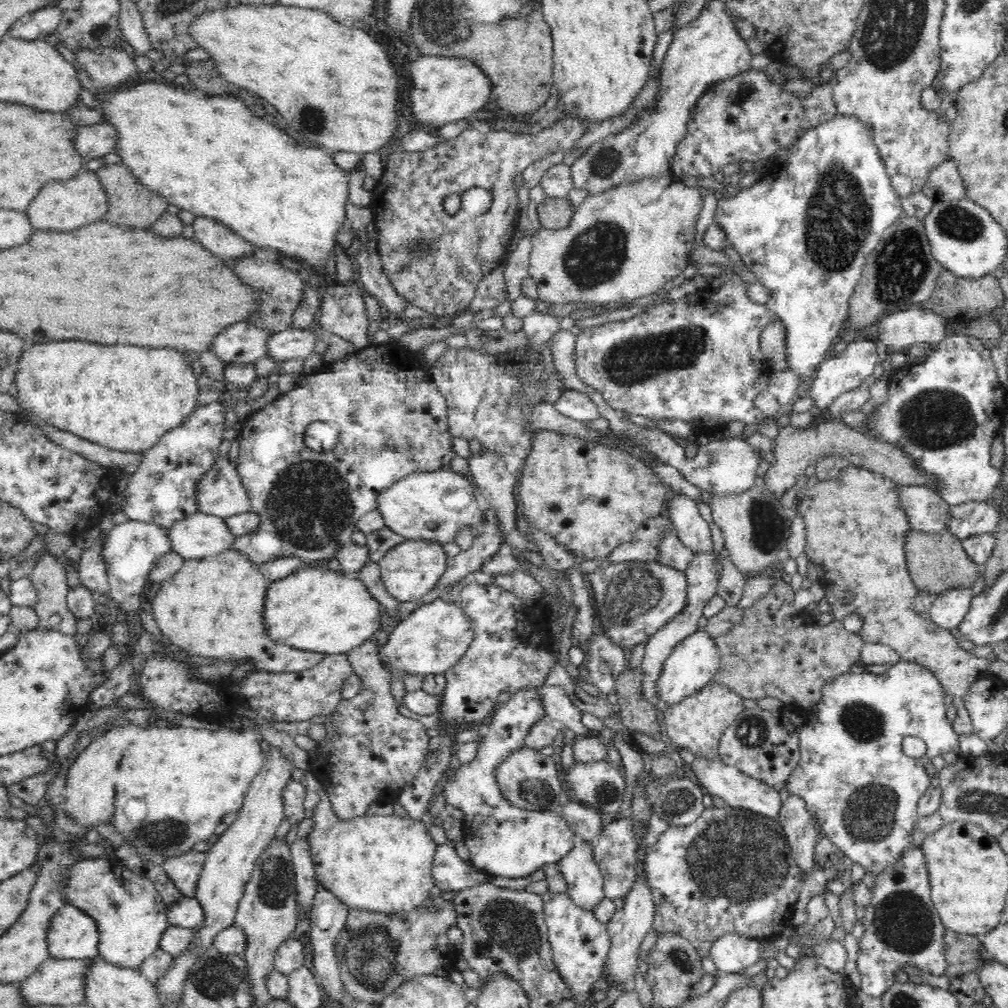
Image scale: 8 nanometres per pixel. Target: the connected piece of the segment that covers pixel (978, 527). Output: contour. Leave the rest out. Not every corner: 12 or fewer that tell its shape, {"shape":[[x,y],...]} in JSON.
{"shape":[[990,500],[951,505],[949,532],[961,541],[994,535],[1002,522]]}

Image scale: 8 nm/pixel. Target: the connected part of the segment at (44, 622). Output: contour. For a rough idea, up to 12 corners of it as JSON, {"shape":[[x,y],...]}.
{"shape":[[42,552],[28,576],[39,593],[37,630],[78,634],[67,608],[68,568]]}

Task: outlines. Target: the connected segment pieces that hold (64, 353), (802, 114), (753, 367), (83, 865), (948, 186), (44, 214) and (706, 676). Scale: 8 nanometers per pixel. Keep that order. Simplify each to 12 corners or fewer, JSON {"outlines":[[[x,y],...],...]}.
{"outlines":[[[48,342],[21,408],[145,453],[196,410],[181,352]],[[766,70],[698,98],[672,174],[708,178],[837,116],[829,82],[795,95]],[[718,287],[577,332],[606,407],[697,428],[760,424],[762,332]],[[121,862],[70,868],[68,904],[99,953],[138,969],[169,928],[149,878]],[[952,161],[932,170],[922,192],[935,201],[967,198]],[[94,171],[50,182],[30,206],[37,231],[69,232],[107,216]],[[698,630],[680,641],[656,681],[669,707],[712,682],[720,654]]]}

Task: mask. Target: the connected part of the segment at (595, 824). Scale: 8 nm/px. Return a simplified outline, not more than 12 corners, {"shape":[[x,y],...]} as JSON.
{"shape":[[566,800],[562,817],[577,840],[592,845],[602,834],[600,812]]}

